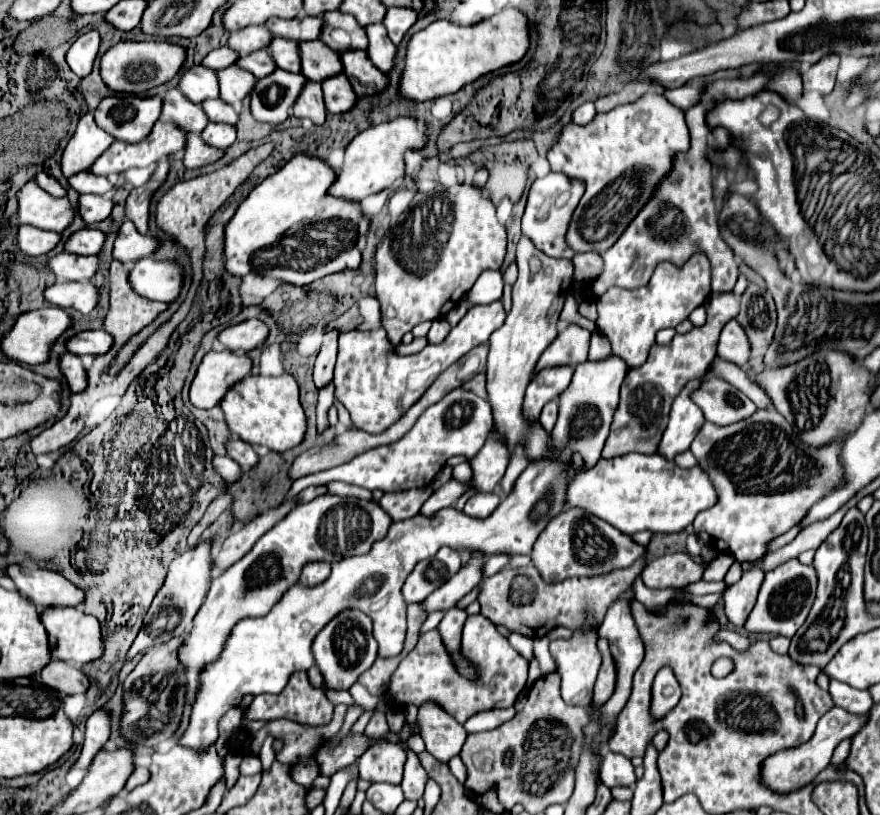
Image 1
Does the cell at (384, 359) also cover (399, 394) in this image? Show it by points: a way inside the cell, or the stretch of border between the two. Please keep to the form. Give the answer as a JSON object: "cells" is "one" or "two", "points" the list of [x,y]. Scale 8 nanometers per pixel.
{"cells":"one","points":[[381,380]]}

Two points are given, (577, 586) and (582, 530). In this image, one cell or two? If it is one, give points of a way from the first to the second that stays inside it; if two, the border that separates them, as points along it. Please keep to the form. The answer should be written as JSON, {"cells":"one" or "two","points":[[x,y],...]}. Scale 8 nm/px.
{"cells":"two","points":[[539,571],[547,584],[554,584],[572,577],[605,576],[605,574],[619,569]]}

